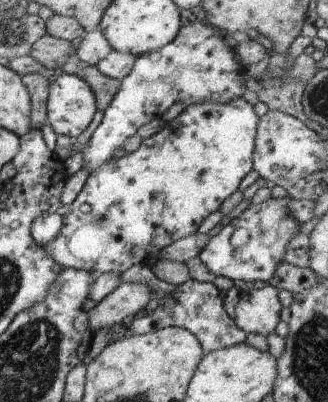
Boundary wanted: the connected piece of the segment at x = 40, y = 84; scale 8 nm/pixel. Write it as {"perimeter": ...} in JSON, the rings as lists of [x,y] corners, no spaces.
{"perimeter":[[[38,73],[21,76],[31,102],[30,128],[39,129],[48,124],[47,100],[50,80]]]}

